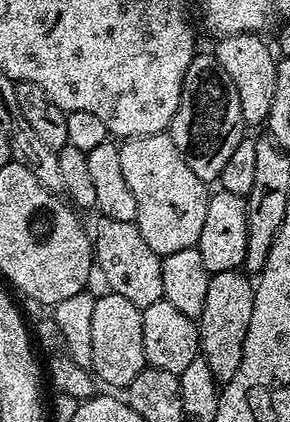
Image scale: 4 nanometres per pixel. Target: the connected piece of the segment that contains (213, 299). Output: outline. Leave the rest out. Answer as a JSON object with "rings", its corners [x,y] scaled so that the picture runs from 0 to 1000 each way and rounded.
{"rings":[[[841,640],[738,645],[717,656],[710,716],[683,754],[690,782],[690,841],[724,867],[724,886],[752,905],[779,905],[821,886],[834,858],[834,829],[848,810],[848,782],[862,782],[862,744],[876,744],[883,675],[872,656]]]}

